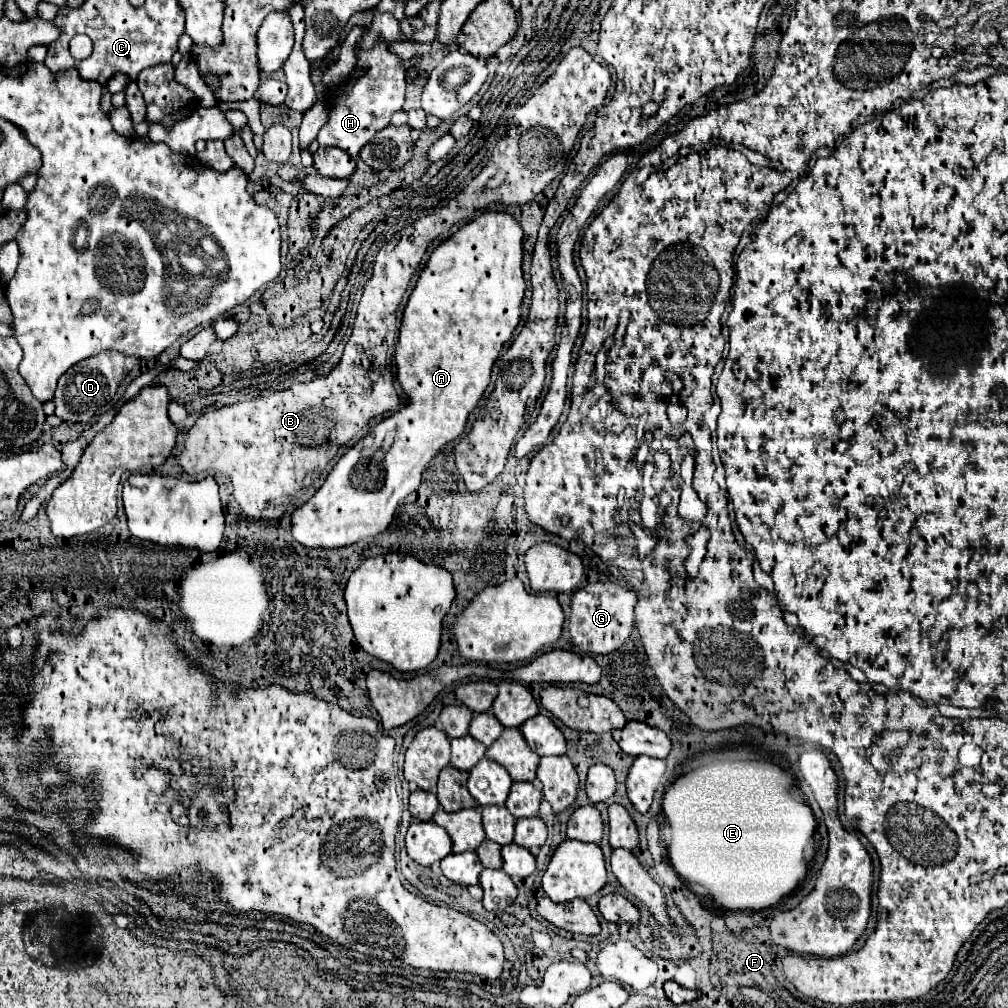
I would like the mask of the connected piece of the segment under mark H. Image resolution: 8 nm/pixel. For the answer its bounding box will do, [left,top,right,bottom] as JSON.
[318,9,406,157]

